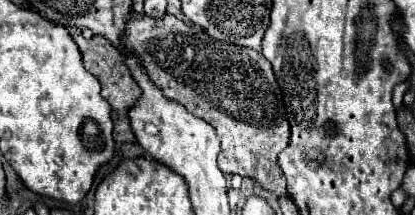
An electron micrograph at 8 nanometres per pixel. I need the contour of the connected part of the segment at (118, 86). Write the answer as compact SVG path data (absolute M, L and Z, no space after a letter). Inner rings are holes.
M73 32L73 38L77 42L77 46L81 48L83 54L83 64L85 70L91 72L99 82L101 82L101 90L103 90L103 98L111 104L111 120L113 120L113 138L117 142L133 142L135 136L131 132L129 126L129 118L127 118L127 110L133 106L133 102L141 96L141 90L137 86L137 82L129 76L129 70L125 68L119 52L103 38L103 36L93 36L91 40L85 40L81 34Z

